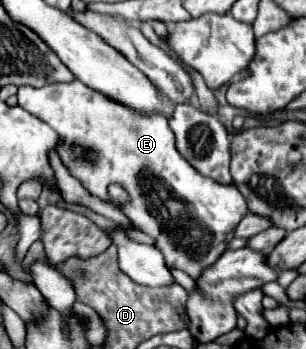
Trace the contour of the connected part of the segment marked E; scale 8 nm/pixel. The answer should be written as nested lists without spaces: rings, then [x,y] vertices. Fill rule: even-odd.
[[[79,79],[73,83],[53,83],[41,89],[21,87],[17,105],[43,119],[61,137],[61,161],[83,183],[83,187],[101,199],[107,197],[109,183],[121,183],[131,195],[131,203],[121,211],[143,233],[157,239],[167,267],[177,267],[193,279],[226,250],[235,227],[247,214],[247,203],[235,185],[223,185],[203,177],[175,149],[173,131],[161,115],[145,119],[119,103],[107,101],[105,95],[85,87]],[[71,145],[97,153],[95,161],[73,153]]]

